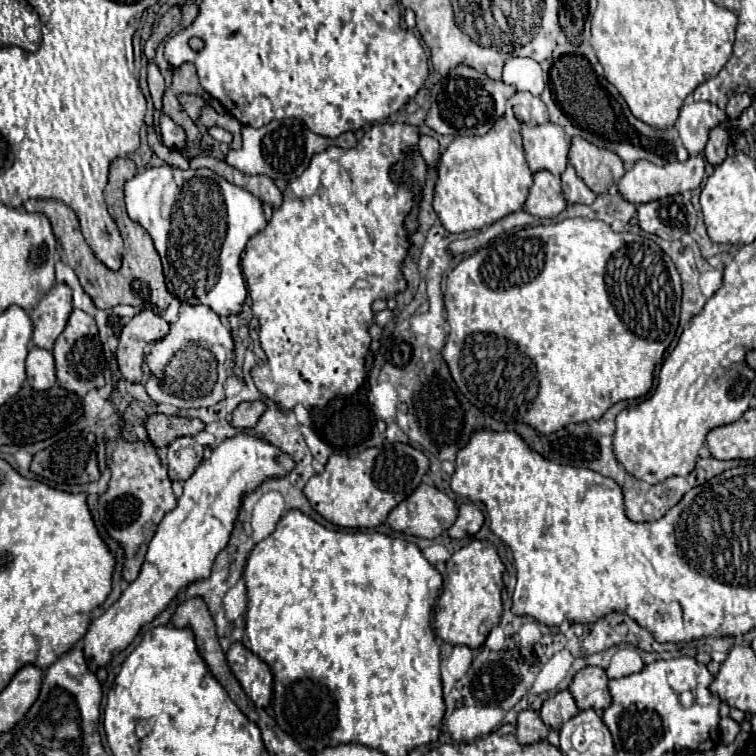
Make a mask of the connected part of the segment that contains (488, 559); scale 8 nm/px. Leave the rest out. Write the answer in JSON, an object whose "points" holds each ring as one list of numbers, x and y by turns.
{"points":[[472,540,470,544,462,546,458,552,450,556,446,562,448,578,434,610,434,628,438,636,456,646,464,644,470,648,480,648,486,640,486,634,500,622,502,616,502,588,504,588,504,572,506,566,498,556,494,544,484,540]]}

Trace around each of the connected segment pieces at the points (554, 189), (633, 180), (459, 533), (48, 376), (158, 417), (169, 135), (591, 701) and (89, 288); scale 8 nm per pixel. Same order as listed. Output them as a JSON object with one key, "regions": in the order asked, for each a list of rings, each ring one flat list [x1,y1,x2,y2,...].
{"regions":[[[540,170,534,174,534,186,530,188,530,196,524,204,524,210,540,216,540,218,556,218,568,206,560,178,554,174]],[[698,154,698,156,694,156,686,162,672,162,672,164,664,164,664,166,656,166,648,160,640,160,640,162,636,162,636,166,632,170,628,170,622,176,622,180,618,182,618,190,632,204,644,204,644,202,658,200,658,198,664,198,664,196,680,194,680,192,686,192,686,190,694,190,702,184,704,166,706,166,704,154]],[[468,502,460,506,460,514,452,524,452,528,448,530,448,534,452,538,468,538,468,536,474,536,482,528,482,524,484,524,482,510,476,504]],[[32,348,26,358,26,374,34,390,52,388,56,382,56,368,54,368,52,352,44,348]],[[152,414,146,420,148,438,156,448,170,446,176,438,182,436,196,436,204,430,204,422,198,418,182,418,182,416,166,416,166,414]],[[168,116,160,118,160,136,162,136,164,146,168,146,168,148,182,148,186,144,184,130]],[[586,666,582,668,570,688,568,688,578,704,580,710,594,708,604,710,610,706,610,692,608,692,608,676,606,670,600,666]],[[116,158,110,164,110,180,108,180,108,186,106,186,106,202,108,202,108,212,114,218,114,222,118,224,118,230,122,232,122,240,124,240,124,262,122,262,120,270,116,270,116,272,108,270,92,254,92,250,88,250,88,246,84,242,84,236,82,236,82,232,78,228,78,220,74,218,74,210,72,208,68,208,66,204,62,204,58,200,28,200,24,204,24,208,28,212,42,212,42,214,46,214,50,218,54,234,56,234,56,240,62,246,62,250,60,250,62,262,66,266,74,268,84,292,102,310,118,306,118,304,130,304,130,306,152,304,152,306,164,310,172,302,172,296,166,290,160,256,158,256,158,252,154,252,154,244,152,244,150,234,140,224,134,224,134,220,130,220,128,214,126,214,124,182,128,178,132,178,134,174,136,174,136,164,130,158]]]}

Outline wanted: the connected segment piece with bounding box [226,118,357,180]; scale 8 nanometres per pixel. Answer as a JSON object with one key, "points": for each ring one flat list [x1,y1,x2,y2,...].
{"points":[[286,118,286,120,272,120,270,124,266,124,262,128,242,126,242,148,238,148,238,150,230,148,226,154,226,162,250,176,266,174,272,180,278,180,278,178,288,180,290,176,300,176,304,172,304,168,310,162,310,156,314,156,314,152,324,152,328,146,352,148,356,144,357,139,353,132,346,132,334,140,328,140,328,138,322,138,322,136,310,132,306,126,302,126,302,120]]}

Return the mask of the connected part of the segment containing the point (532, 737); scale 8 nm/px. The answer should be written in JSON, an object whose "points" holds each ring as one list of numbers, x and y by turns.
{"points":[[522,710,518,714,518,724,516,724,516,736,520,744,534,744,540,740,546,740,550,728,542,722,540,714,534,710]]}

